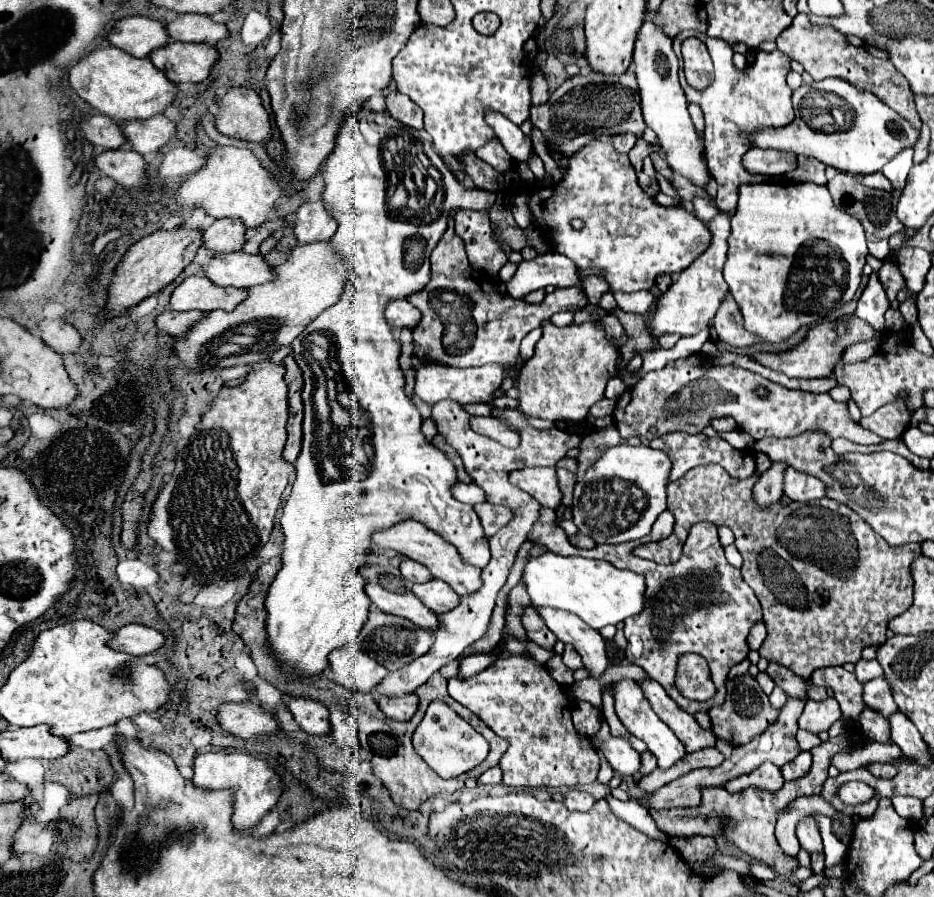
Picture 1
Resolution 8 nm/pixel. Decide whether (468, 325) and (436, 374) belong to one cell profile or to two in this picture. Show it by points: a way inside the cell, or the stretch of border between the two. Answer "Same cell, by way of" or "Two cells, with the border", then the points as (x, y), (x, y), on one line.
Two cells, with the border (417, 363), (439, 364), (457, 369), (484, 367), (490, 364), (504, 365), (506, 368), (509, 368), (514, 367), (520, 359)

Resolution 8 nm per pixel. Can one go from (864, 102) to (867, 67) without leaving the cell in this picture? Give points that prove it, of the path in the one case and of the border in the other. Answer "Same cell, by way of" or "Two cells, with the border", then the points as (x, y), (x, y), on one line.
Two cells, with the border (814, 82), (830, 78), (847, 80), (851, 85), (876, 95), (885, 105), (888, 105), (901, 115), (904, 120), (911, 122), (912, 126), (920, 128)

